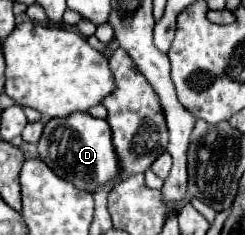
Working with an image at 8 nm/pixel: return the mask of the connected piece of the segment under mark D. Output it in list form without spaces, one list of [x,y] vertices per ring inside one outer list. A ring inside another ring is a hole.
[[[73,112],[65,118],[47,120],[41,140],[37,144],[37,152],[57,176],[87,192],[93,192],[97,186],[119,174],[119,164],[115,162],[115,148],[111,146],[111,130],[107,126],[107,120],[93,118],[87,112]]]

